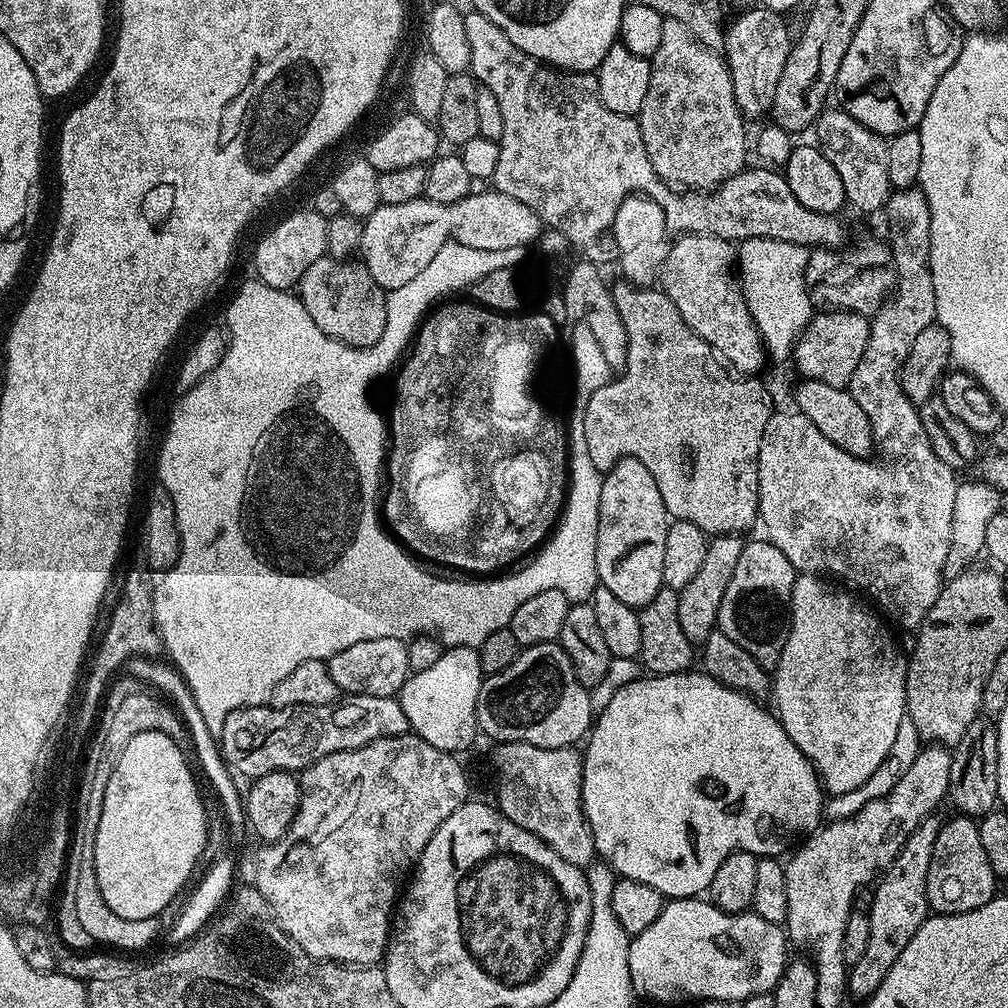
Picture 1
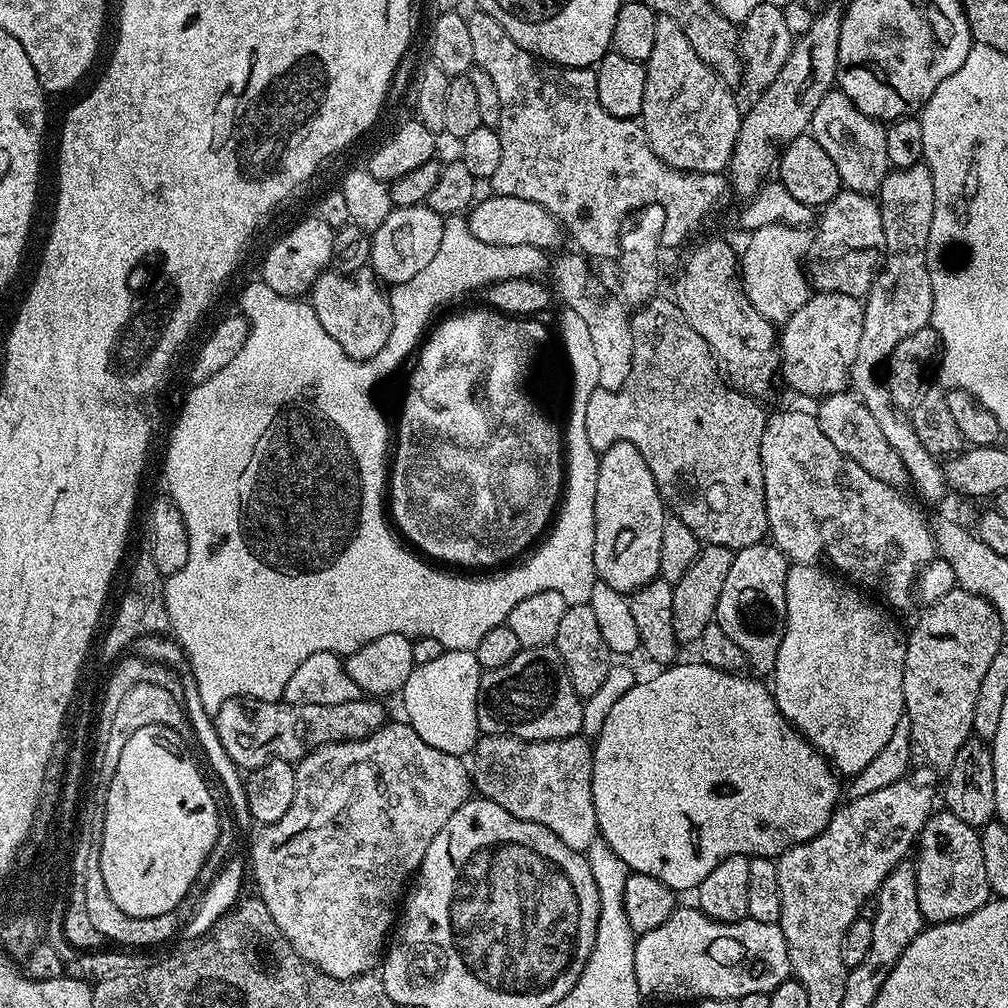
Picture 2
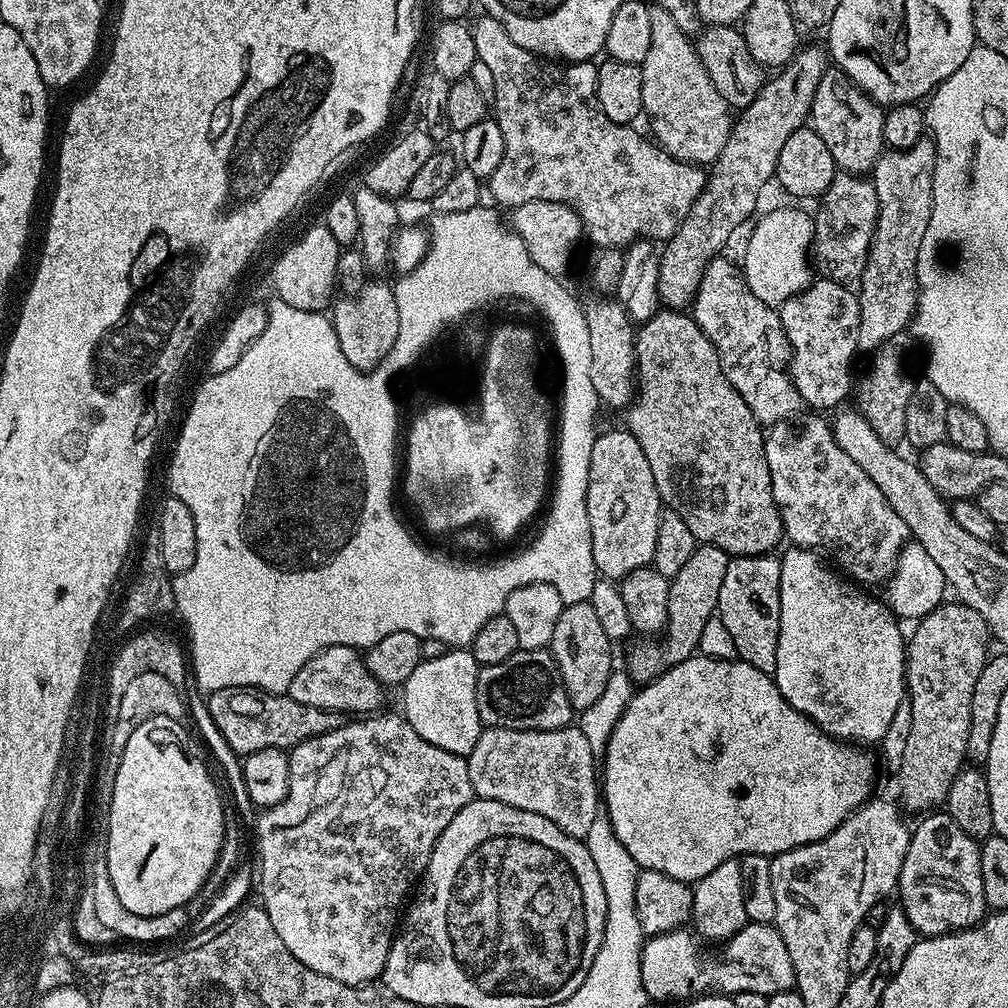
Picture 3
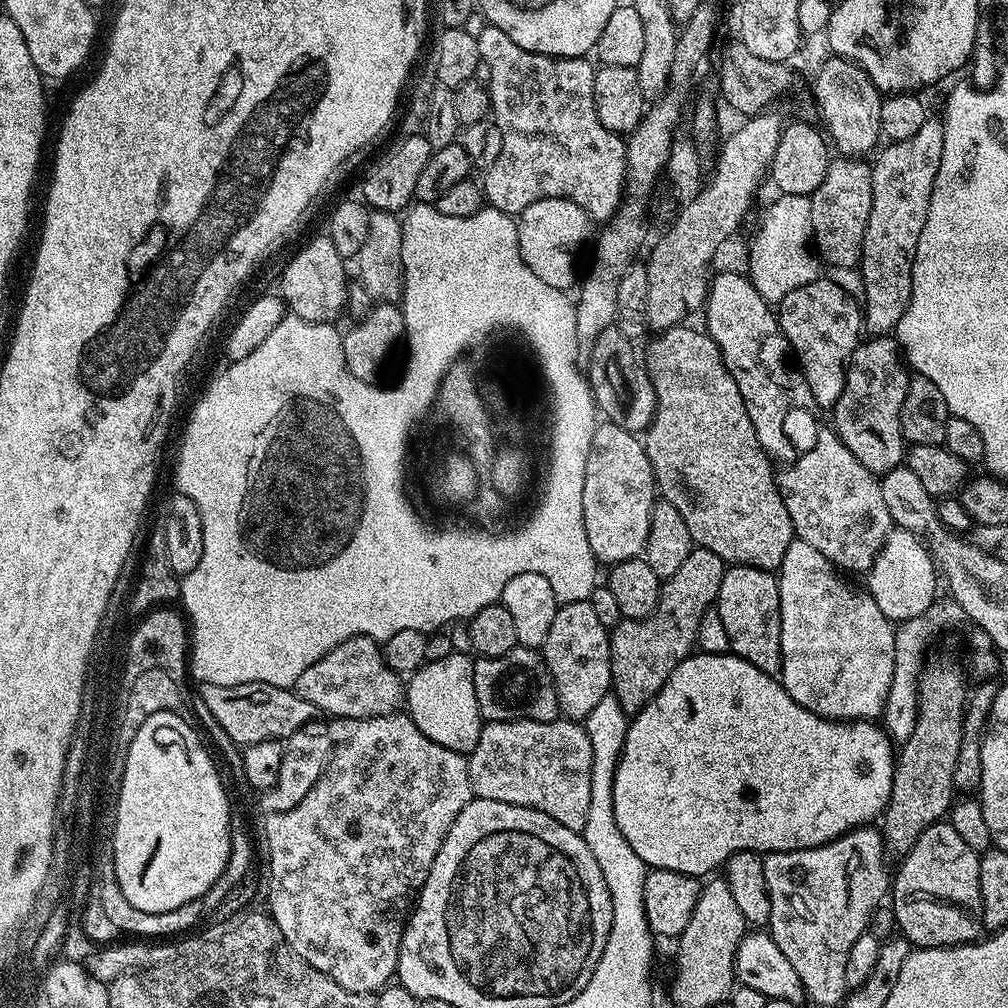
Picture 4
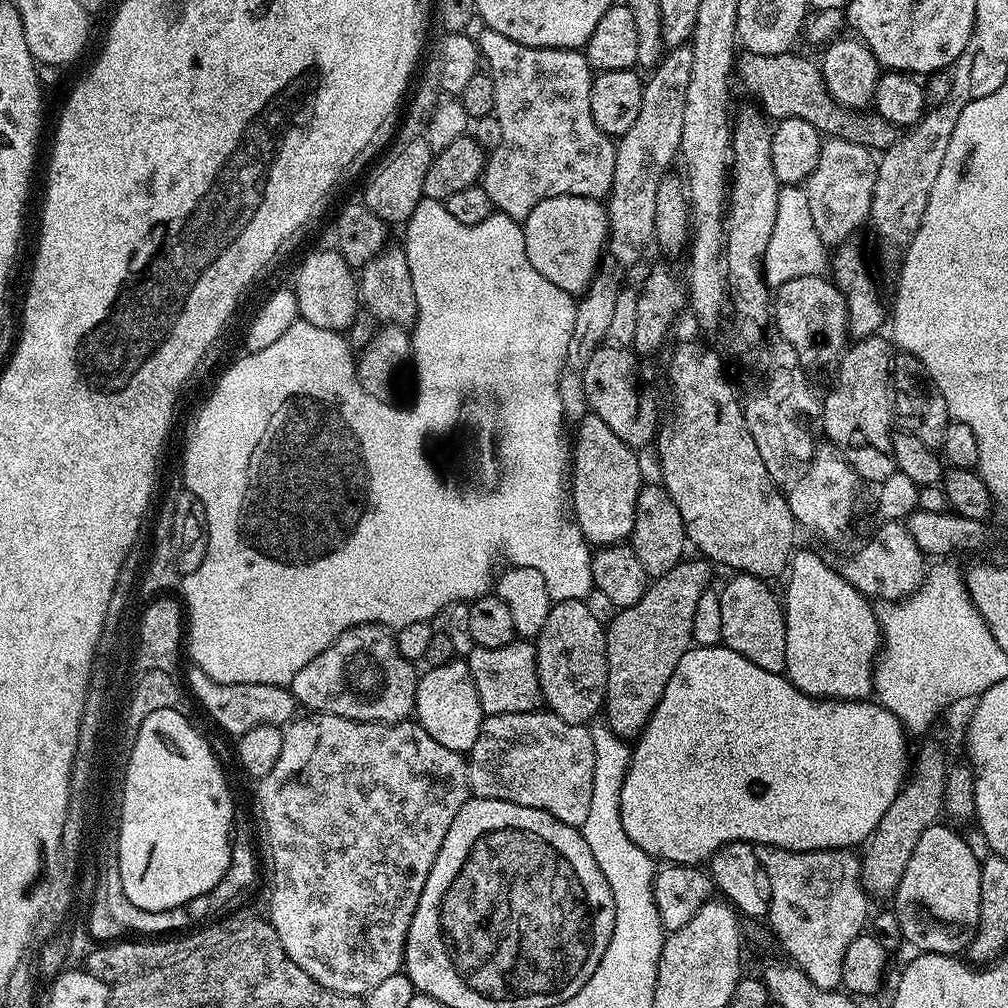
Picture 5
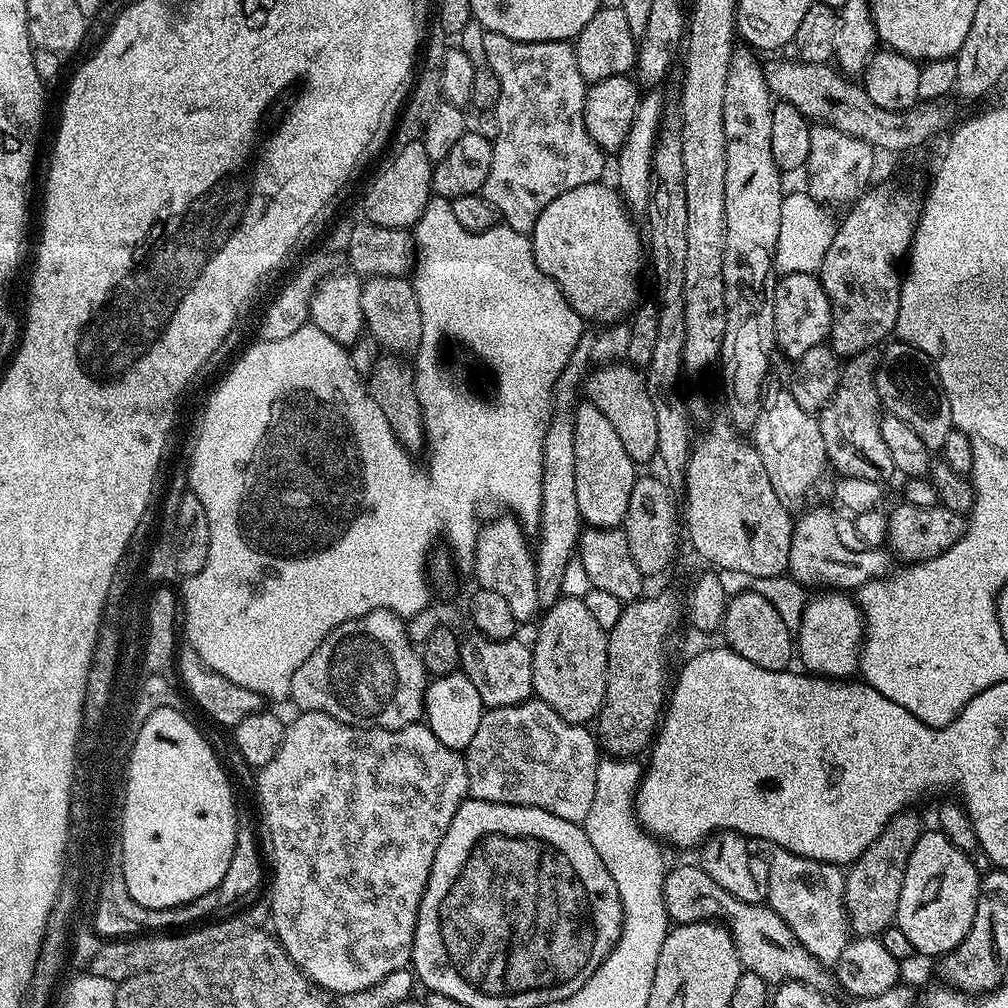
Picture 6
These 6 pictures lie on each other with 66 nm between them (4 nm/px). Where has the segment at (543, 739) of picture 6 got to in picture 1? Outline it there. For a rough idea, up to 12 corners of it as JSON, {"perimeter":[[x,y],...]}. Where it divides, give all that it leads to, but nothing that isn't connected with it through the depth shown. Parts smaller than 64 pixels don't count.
{"perimeter":[[500,742],[495,803],[587,869],[597,854],[575,747]]}

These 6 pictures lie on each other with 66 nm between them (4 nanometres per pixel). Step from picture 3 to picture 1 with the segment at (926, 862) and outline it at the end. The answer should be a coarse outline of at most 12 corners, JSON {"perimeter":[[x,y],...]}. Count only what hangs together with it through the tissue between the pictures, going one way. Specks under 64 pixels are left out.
{"perimeter":[[977,821],[940,825],[926,877],[929,909],[978,910],[998,892]]}

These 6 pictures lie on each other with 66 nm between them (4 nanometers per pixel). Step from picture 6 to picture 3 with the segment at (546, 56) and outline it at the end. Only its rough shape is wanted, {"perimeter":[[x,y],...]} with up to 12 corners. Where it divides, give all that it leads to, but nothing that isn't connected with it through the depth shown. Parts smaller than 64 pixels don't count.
{"perimeter":[[480,14],[504,210],[576,211],[593,245],[667,242],[705,169]]}

